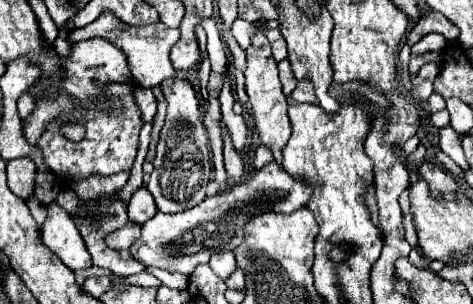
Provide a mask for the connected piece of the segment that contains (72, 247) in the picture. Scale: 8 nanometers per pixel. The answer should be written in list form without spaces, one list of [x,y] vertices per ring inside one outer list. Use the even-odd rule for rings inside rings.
[[[55,201],[47,205],[47,219],[41,225],[43,243],[71,269],[91,267],[91,255],[71,219],[71,215]]]

